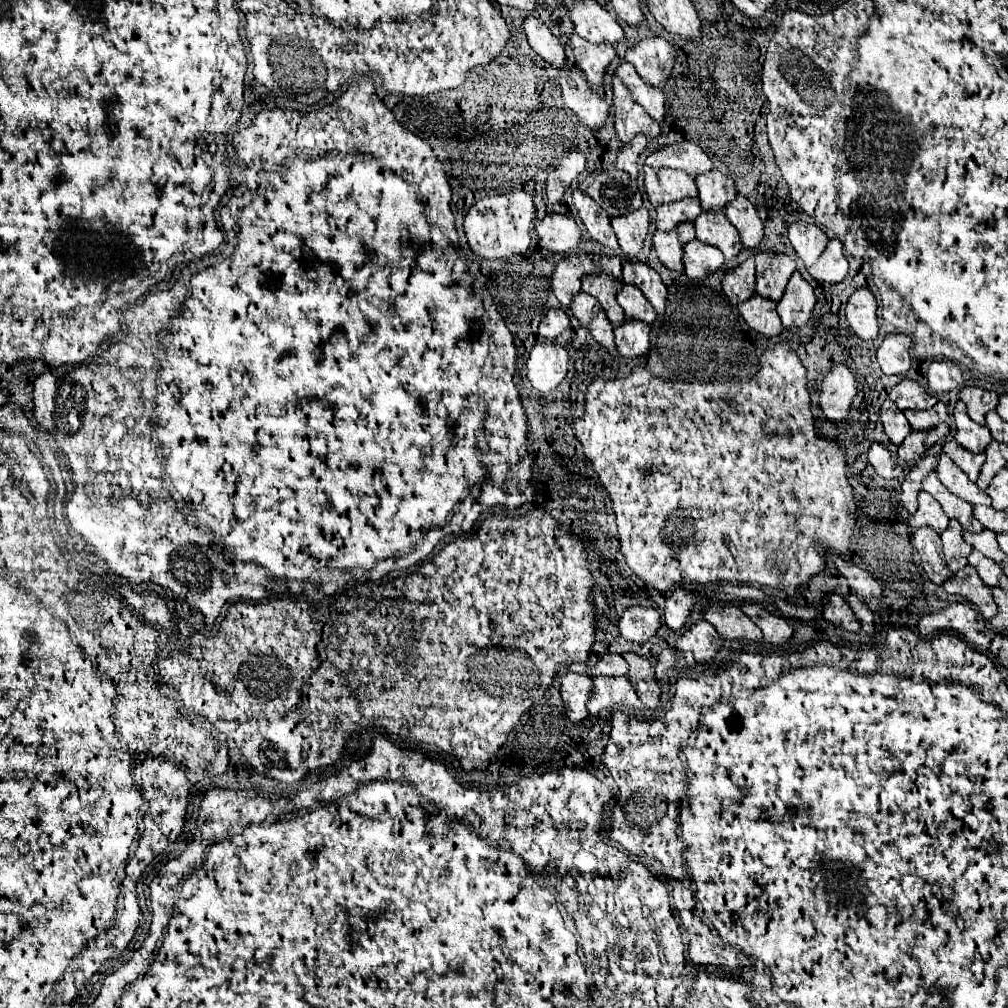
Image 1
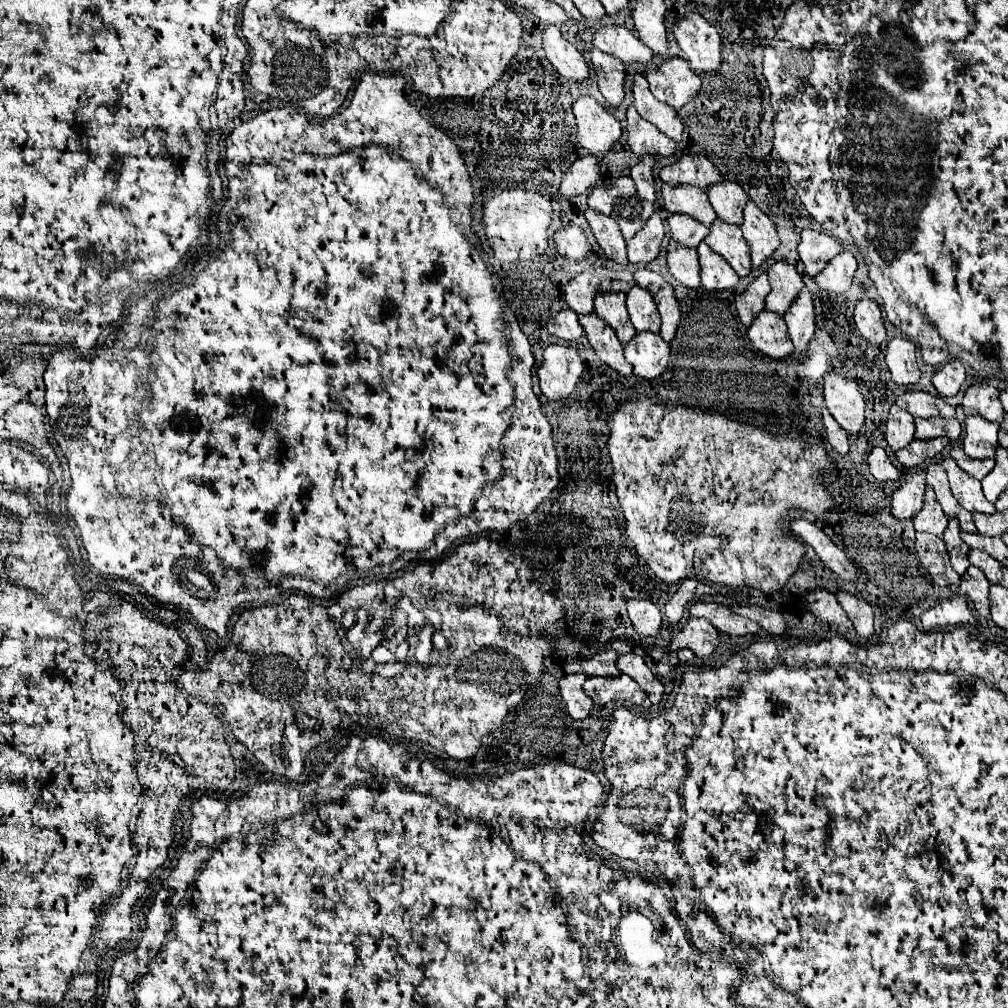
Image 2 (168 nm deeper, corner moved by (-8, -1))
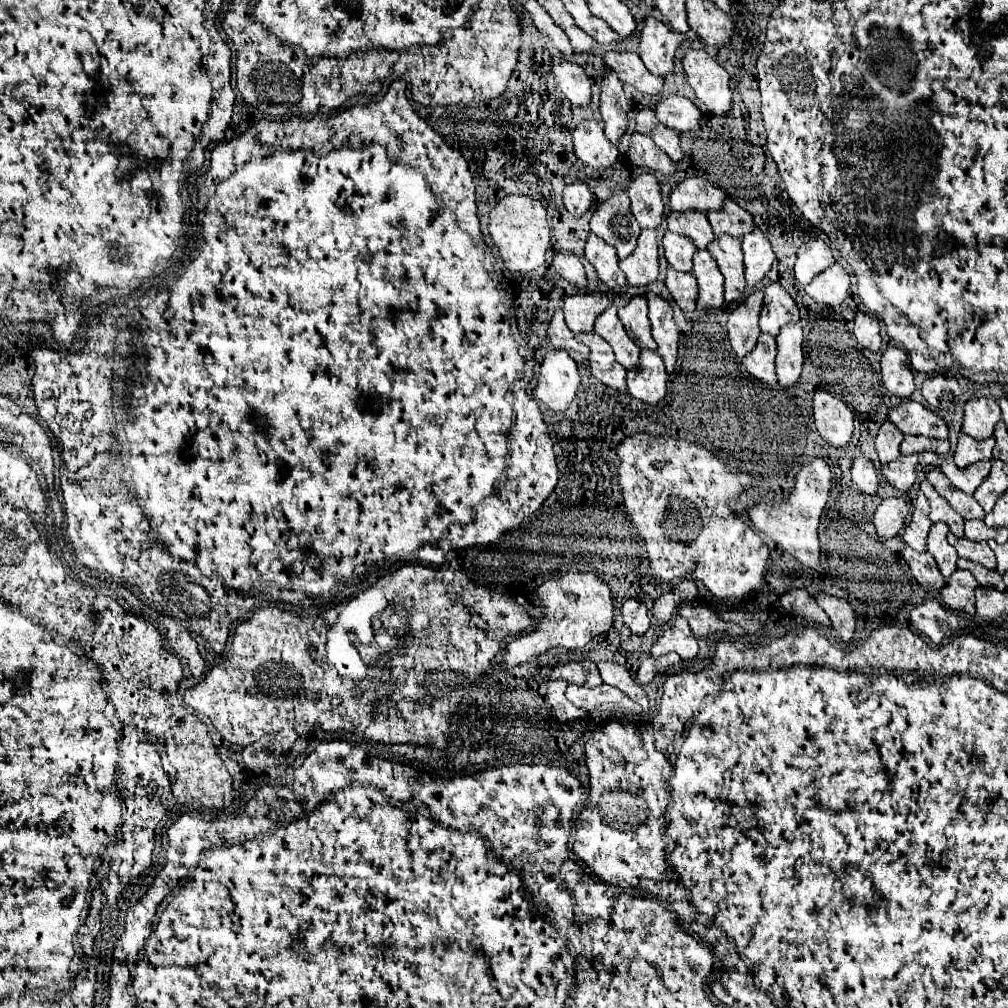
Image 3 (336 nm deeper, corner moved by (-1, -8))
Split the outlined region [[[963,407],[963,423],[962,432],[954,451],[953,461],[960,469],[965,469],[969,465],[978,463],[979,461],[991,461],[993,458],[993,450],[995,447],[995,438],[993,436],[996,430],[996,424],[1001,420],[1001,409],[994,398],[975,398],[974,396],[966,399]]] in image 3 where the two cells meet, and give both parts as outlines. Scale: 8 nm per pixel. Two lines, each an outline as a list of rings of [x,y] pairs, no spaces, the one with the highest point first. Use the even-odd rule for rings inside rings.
[[[994,398],[966,399],[963,407],[962,432],[974,439],[988,439],[993,436],[996,424],[1001,420],[1001,409]]]
[[[961,432],[953,455],[954,464],[965,469],[979,461],[991,461],[994,447],[994,436],[979,440]]]

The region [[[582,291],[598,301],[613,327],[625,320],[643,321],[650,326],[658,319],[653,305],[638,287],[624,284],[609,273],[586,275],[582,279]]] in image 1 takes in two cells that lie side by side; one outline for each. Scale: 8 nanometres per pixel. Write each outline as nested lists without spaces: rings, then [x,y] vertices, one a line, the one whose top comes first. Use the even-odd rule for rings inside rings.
[[[609,273],[586,275],[582,279],[582,291],[598,301],[607,320],[613,327],[618,327],[625,322],[623,308],[617,302],[617,294],[621,291],[624,282],[618,281]]]
[[[623,284],[616,299],[623,308],[625,320],[627,321],[643,321],[650,326],[658,319],[653,305],[649,303],[645,295],[635,285]]]

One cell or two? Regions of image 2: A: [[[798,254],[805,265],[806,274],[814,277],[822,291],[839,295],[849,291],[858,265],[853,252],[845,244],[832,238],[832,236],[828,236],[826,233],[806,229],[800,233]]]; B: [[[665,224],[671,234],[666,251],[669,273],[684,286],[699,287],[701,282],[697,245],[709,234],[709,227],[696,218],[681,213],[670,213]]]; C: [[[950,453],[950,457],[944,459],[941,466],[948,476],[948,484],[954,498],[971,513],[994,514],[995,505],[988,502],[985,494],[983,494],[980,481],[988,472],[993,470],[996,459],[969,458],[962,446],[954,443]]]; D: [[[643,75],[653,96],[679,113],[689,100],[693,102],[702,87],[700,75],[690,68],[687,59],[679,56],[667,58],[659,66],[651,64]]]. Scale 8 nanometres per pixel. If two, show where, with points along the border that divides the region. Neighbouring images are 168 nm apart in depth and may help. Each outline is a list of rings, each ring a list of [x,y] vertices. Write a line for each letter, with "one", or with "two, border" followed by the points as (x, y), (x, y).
A: two, border (845, 246), (829, 261), (813, 276)
B: two, border (671, 239), (684, 245), (696, 247)
C: two, border (949, 457), (970, 476), (975, 477), (979, 481)
D: one

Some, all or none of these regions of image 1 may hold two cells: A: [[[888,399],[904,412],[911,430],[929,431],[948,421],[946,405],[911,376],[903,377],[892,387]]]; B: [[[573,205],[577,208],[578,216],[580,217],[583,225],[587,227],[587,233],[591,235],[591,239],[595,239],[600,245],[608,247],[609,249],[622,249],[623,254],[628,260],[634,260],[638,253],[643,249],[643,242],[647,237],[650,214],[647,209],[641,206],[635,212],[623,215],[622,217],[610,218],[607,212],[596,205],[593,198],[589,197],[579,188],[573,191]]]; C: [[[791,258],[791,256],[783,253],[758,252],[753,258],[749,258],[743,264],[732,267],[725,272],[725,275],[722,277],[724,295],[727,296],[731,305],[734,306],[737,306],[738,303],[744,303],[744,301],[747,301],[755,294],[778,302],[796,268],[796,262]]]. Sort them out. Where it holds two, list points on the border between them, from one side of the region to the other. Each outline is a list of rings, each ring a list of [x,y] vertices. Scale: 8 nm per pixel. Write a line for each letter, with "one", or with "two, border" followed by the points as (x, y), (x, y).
A: two, border (938, 402), (929, 408), (907, 409), (903, 411)
B: two, border (611, 218), (610, 225), (620, 247)
C: two, border (753, 257), (755, 275), (756, 293)

